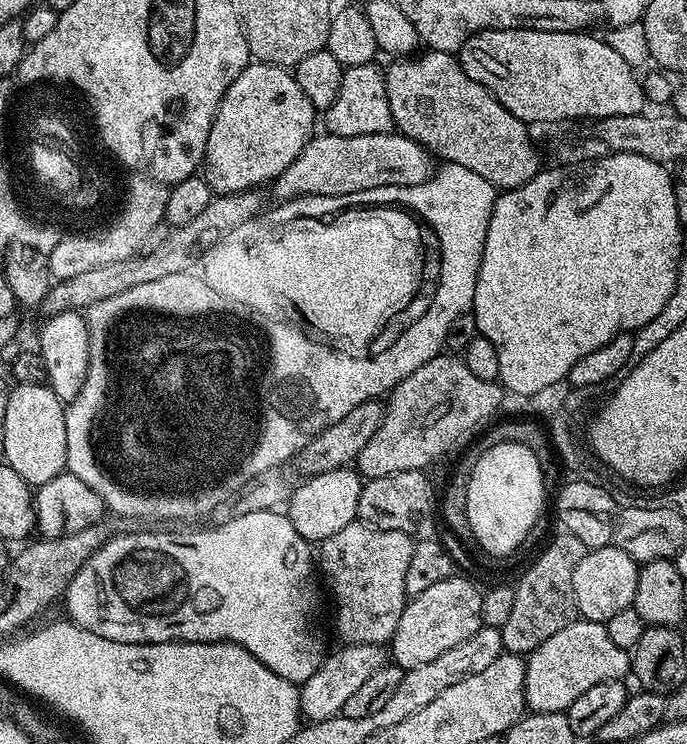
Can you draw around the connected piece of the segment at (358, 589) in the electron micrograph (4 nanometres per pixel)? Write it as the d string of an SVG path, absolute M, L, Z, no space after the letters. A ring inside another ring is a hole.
M363 522L342 526L338 534L330 534L330 538L319 541L318 568L324 571L324 580L332 591L332 600L336 603L336 632L344 644L384 646L391 641L394 630L398 630L398 618L402 618L406 603L406 569L410 564L413 543L413 537L407 532L371 528Z

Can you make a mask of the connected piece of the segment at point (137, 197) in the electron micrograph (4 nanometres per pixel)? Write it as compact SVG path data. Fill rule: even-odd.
M136 174L131 179L133 188L131 203L128 203L128 211L124 212L123 217L119 219L119 223L115 226L109 224L104 233L69 234L64 239L55 241L53 253L49 256L47 271L53 273L56 280L74 278L74 274L83 274L86 270L94 270L94 266L106 266L109 262L122 262L122 258L137 255L140 252L142 241L150 235L150 230L154 230L154 226L165 223L164 214L168 205L169 189L150 176Z

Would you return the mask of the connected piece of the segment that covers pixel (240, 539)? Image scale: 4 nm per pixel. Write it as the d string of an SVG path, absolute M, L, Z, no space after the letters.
M283 511L255 512L254 514L242 514L235 516L230 522L216 524L212 528L200 528L197 532L135 532L129 530L118 536L111 536L98 551L92 552L90 558L74 574L74 578L68 583L62 597L62 605L66 611L67 619L73 624L90 630L90 634L98 634L98 638L106 638L110 642L122 642L123 644L181 644L182 642L202 642L213 644L214 642L227 642L237 644L246 649L266 670L274 670L278 678L286 678L291 684L301 685L306 683L310 674L318 670L322 659L322 651L316 645L314 637L308 633L308 608L316 604L316 584L312 581L312 568L314 572L314 552L310 549L309 541L294 530L287 515Z

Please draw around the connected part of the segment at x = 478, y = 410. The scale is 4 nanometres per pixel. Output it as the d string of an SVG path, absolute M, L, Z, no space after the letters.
M459 355L430 358L426 366L418 366L387 393L382 422L370 442L362 446L354 467L364 480L386 478L386 474L402 470L427 469L427 464L451 450L459 436L466 435L475 424L491 421L504 396L505 389L497 381L474 378Z

